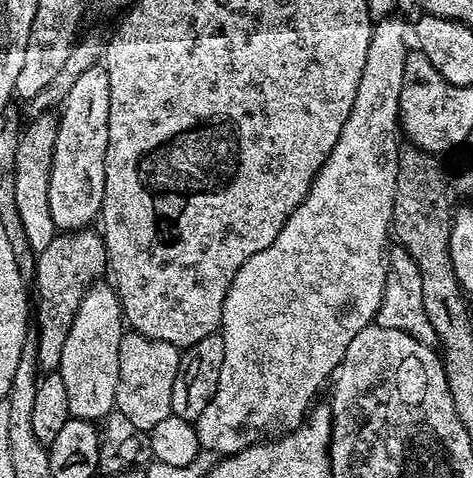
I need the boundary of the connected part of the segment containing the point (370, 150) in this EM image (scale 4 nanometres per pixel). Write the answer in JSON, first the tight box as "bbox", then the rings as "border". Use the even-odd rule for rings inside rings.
{"bbox":[194,18,408,457],"border":[[[395,18],[381,19],[374,27],[372,42],[368,46],[368,58],[364,58],[364,74],[360,74],[360,86],[356,86],[356,100],[352,102],[352,110],[348,114],[348,120],[344,122],[344,128],[340,130],[340,136],[336,138],[336,146],[328,154],[318,171],[314,181],[310,183],[308,194],[296,206],[296,210],[284,222],[280,234],[260,254],[252,254],[236,270],[236,278],[232,278],[232,286],[224,298],[224,310],[222,311],[222,326],[220,335],[224,342],[224,362],[220,366],[220,382],[216,382],[216,394],[208,406],[204,406],[204,414],[194,424],[198,435],[198,443],[207,452],[217,454],[219,457],[234,456],[240,450],[252,447],[259,443],[267,435],[278,434],[283,430],[293,430],[302,425],[312,405],[315,403],[314,395],[323,391],[324,385],[329,381],[330,375],[336,370],[336,366],[344,358],[344,350],[348,350],[348,342],[360,334],[360,330],[375,323],[378,307],[384,294],[384,282],[388,267],[388,248],[386,236],[392,232],[392,217],[394,214],[394,195],[396,194],[396,170],[398,169],[398,154],[400,143],[400,121],[398,119],[398,106],[400,102],[400,86],[404,84],[404,66],[406,65],[406,36],[408,40],[408,24]]]}

